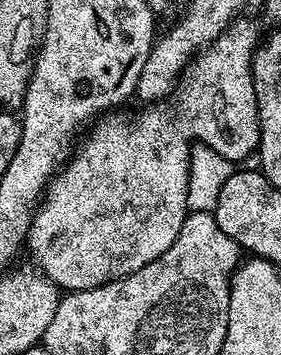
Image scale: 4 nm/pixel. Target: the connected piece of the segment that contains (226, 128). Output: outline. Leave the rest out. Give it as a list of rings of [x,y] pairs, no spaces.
[[[247,16],[236,18],[224,34],[191,59],[179,75],[177,93],[170,99],[171,106],[147,104],[132,118],[119,114],[123,112],[102,115],[90,127],[91,135],[74,147],[71,157],[63,163],[63,169],[47,185],[41,205],[31,221],[25,250],[31,253],[30,261],[60,291],[88,290],[116,282],[145,268],[145,264],[153,264],[161,252],[170,248],[189,213],[187,197],[193,143],[213,148],[213,152],[233,164],[242,163],[239,162],[242,158],[250,154],[252,157],[258,151],[259,109],[251,61],[261,41],[261,33],[249,19]]]

